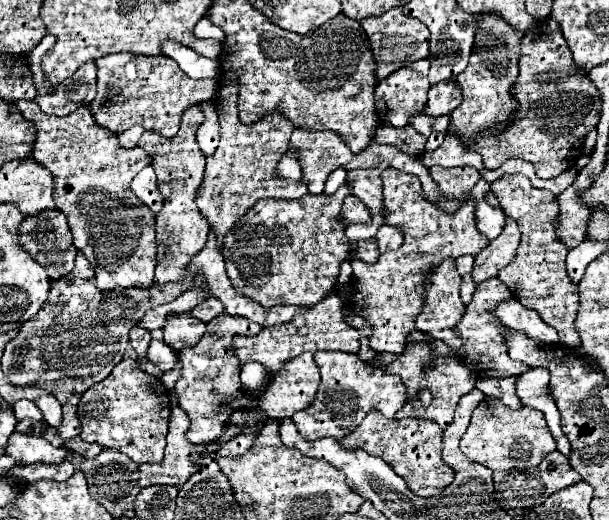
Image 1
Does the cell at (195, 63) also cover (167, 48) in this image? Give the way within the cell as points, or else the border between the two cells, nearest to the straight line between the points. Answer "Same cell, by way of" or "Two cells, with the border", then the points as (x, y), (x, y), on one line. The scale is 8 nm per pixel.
Same cell, by way of (181, 54)

